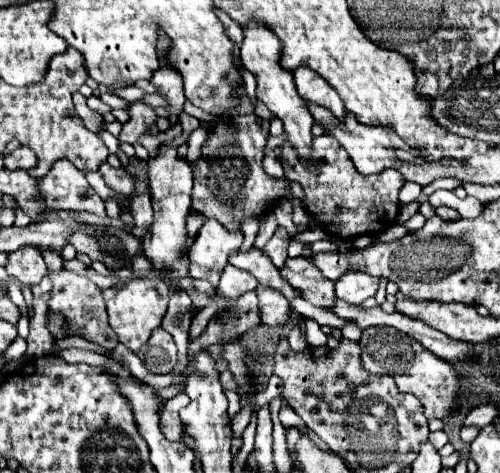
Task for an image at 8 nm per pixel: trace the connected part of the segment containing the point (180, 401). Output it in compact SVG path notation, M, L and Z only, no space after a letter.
M181 393L175 395L173 399L167 399L163 403L163 409L159 411L161 415L161 429L163 429L163 435L169 439L169 441L179 441L183 431L185 431L185 425L183 421L179 419L179 409L187 405L187 397L183 397Z

